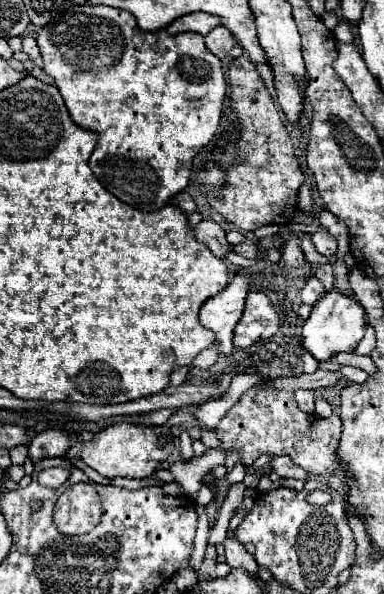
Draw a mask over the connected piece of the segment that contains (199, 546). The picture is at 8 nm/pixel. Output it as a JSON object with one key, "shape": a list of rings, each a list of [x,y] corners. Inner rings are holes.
{"shape":[[[196,505],[196,512],[198,514],[198,525],[194,540],[194,553],[192,553],[192,559],[189,561],[190,567],[194,567],[194,569],[198,569],[202,565],[210,532],[208,517],[206,511],[204,511],[204,507],[202,505]]]}

